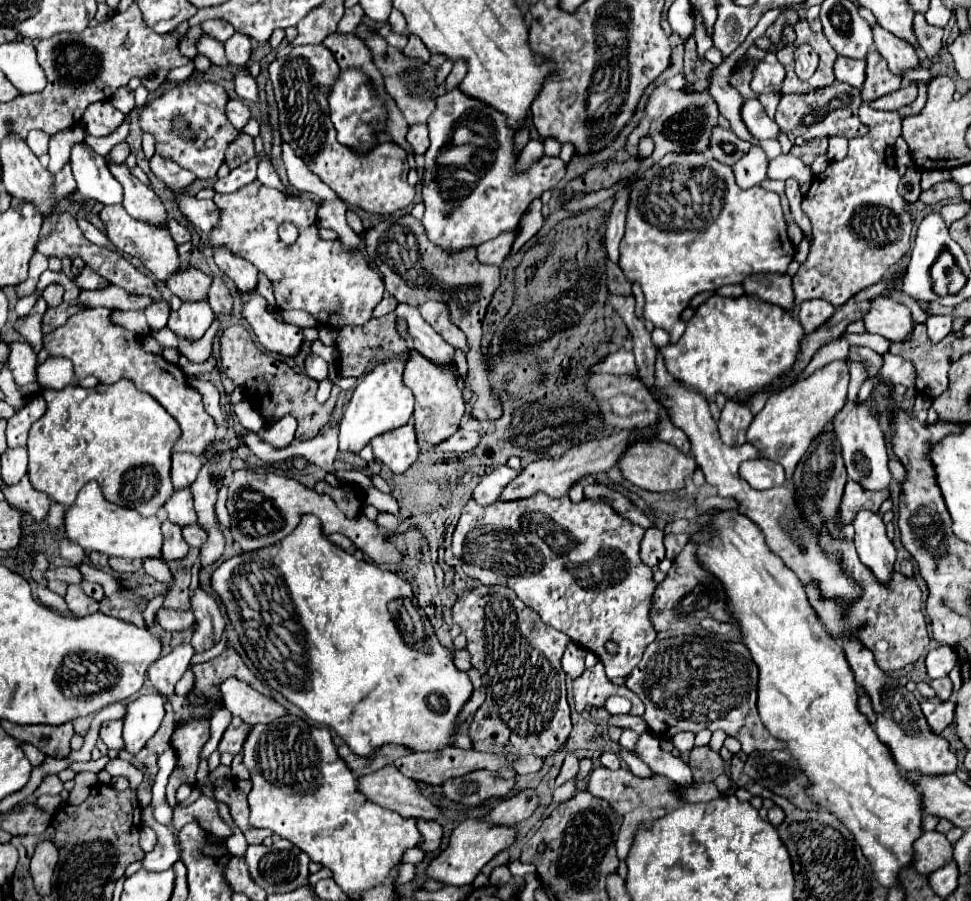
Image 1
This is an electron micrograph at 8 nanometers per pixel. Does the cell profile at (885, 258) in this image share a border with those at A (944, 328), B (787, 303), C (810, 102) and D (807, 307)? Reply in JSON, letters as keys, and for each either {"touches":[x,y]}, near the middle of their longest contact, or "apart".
{"A":"apart","B":{"touches":[793,294]},"C":{"touches":[861,123]},"D":{"touches":[817,298]}}

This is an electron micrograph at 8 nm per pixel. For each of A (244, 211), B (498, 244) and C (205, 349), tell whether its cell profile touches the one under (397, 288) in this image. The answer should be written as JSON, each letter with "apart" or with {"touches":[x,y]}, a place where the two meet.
{"A":{"touches":[381,278]},"B":{"touches":[483,262]},"C":"apart"}

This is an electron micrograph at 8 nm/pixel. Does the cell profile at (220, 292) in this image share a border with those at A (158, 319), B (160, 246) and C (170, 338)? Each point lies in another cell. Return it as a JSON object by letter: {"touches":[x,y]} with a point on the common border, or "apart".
{"A":"apart","B":"apart","C":"apart"}

